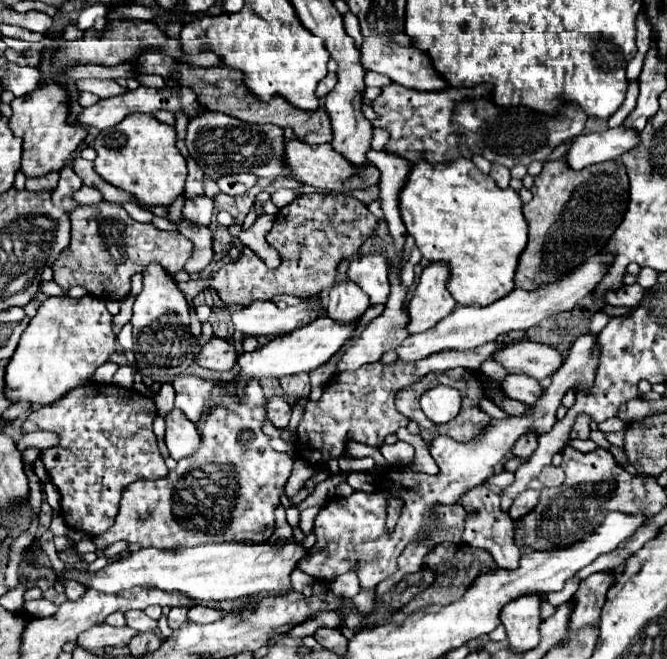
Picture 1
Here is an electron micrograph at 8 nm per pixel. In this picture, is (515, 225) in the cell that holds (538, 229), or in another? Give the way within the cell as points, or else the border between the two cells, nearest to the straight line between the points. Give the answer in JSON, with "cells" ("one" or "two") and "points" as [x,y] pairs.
{"cells":"two","points":[[516,288],[514,280],[518,262],[528,243],[529,226],[523,213],[524,205]]}

